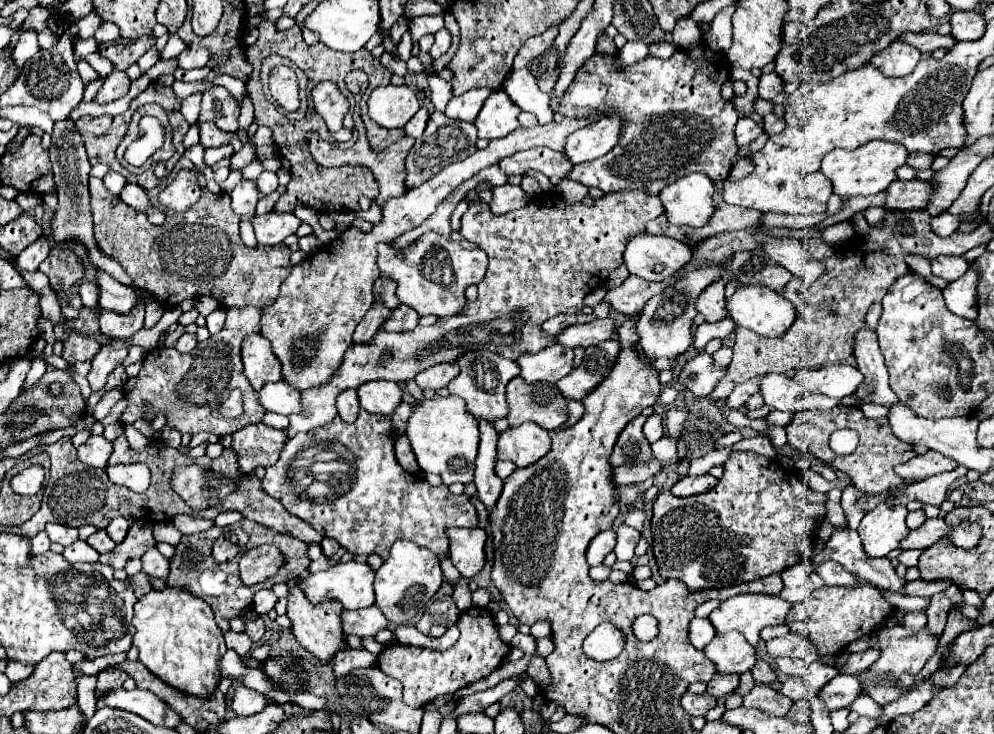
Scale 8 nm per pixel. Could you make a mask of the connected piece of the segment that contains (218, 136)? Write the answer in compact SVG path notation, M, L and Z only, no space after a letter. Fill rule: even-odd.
M201 123L201 145L203 147L221 147L221 145L231 145L237 152L242 147L241 139L237 133L223 133L217 125L211 123Z

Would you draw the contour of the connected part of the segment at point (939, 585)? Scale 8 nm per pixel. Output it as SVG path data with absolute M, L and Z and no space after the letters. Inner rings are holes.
M917 579L917 581L909 581L905 585L905 591L907 591L907 595L933 597L935 593L945 591L949 585L953 585L953 581L923 581L923 579Z

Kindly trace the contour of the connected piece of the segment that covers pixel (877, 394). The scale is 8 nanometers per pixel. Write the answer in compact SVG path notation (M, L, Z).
M867 323L863 325L863 329L859 329L859 333L855 333L853 355L857 361L857 369L867 377L863 387L857 389L857 395L865 397L871 403L879 403L879 405L897 401L897 395L891 391L891 387L887 383L889 375L887 375L887 369L883 363L883 355L879 351L877 337L867 327Z

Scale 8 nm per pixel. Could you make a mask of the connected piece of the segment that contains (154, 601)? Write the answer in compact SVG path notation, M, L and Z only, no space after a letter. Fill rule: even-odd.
M167 587L165 591L149 591L145 597L141 597L135 603L133 613L133 625L135 625L135 637L133 645L139 649L139 661L157 675L163 683L171 685L173 689L179 689L191 697L213 697L219 679L221 679L221 657L227 651L223 641L223 631L217 627L213 611L207 603L203 603L199 597L193 597L189 591L181 591L175 587Z

